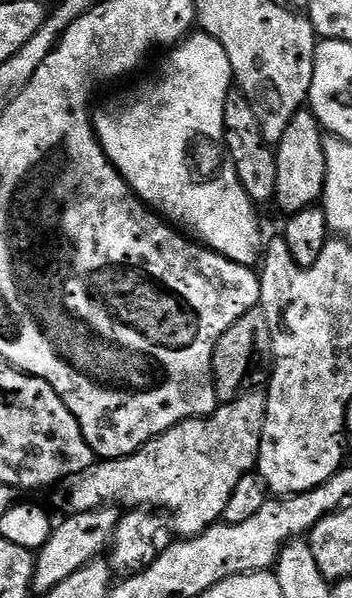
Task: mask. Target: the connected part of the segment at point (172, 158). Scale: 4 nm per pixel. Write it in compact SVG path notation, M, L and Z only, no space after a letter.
M199 30L174 45L169 55L167 69L152 92L145 93L136 104L123 104L120 108L94 113L93 123L99 144L111 159L111 165L123 175L124 182L148 208L217 254L238 264L258 265L265 244L259 233L259 216L255 213L258 211L249 194L245 194L245 186L241 186L223 143L225 98L233 88L229 54L225 54L221 42Z

